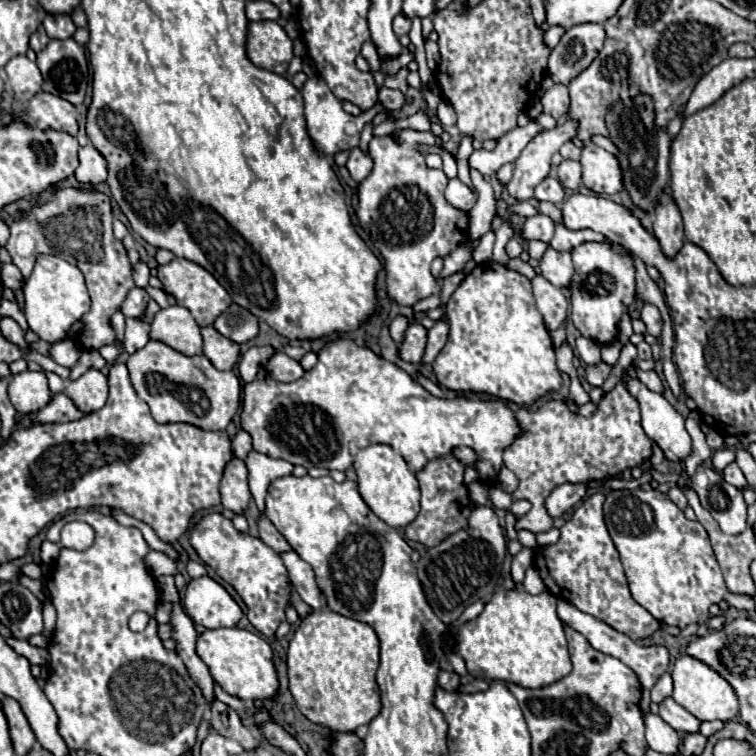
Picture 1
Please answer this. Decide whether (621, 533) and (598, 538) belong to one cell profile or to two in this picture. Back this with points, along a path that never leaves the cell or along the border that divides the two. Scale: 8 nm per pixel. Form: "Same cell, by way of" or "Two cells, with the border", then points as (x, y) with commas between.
Two cells, with the border (606, 493), (607, 497), (603, 506), (606, 527), (620, 554), (630, 593), (634, 601), (646, 609)

